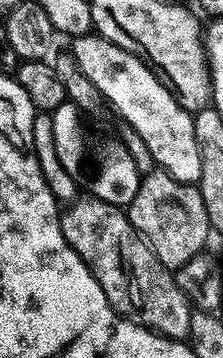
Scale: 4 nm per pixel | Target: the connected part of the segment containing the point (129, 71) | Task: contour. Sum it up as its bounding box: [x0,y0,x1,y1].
[72,34,200,184]

